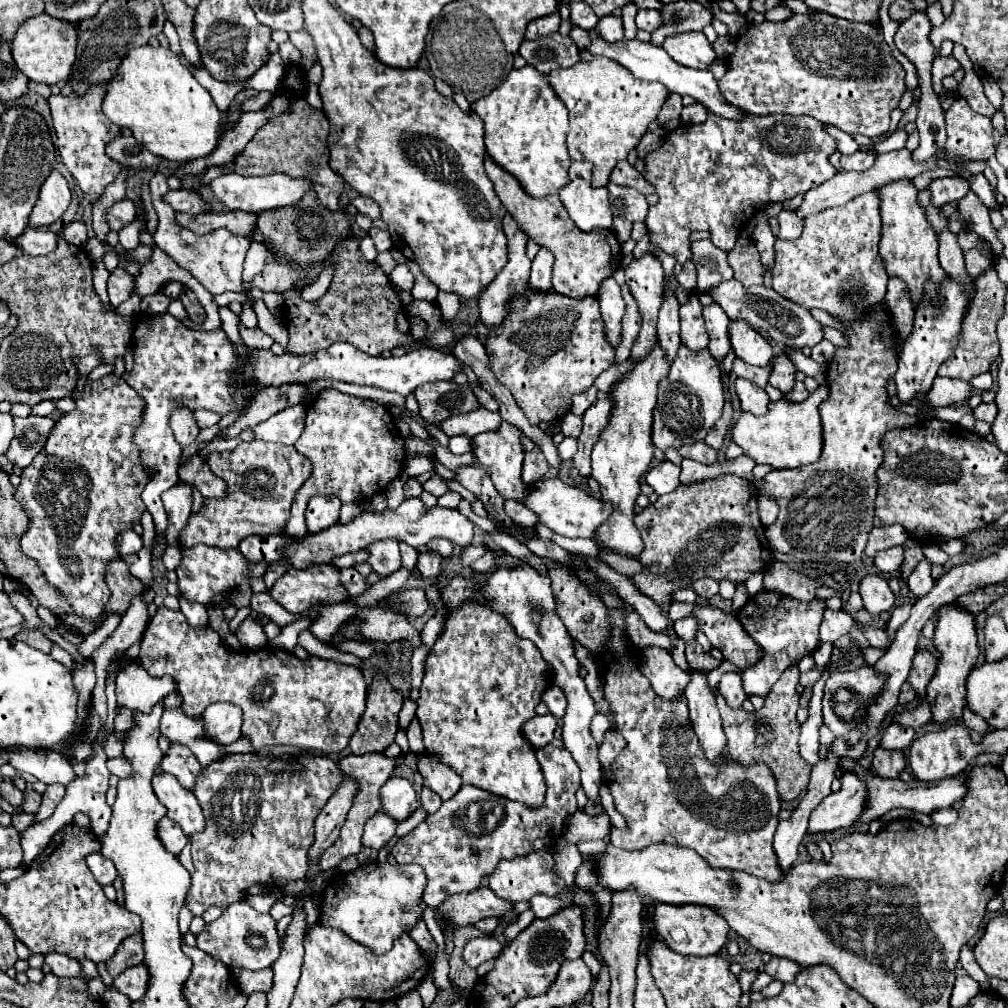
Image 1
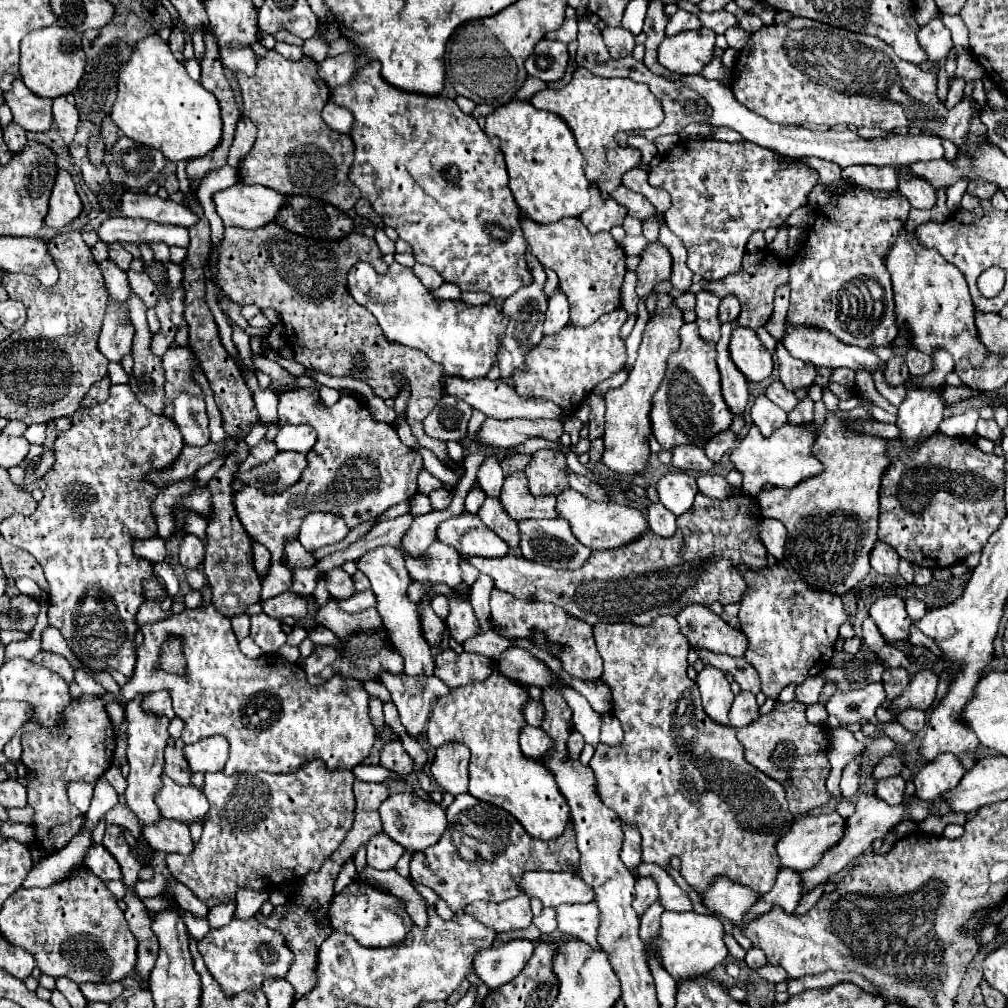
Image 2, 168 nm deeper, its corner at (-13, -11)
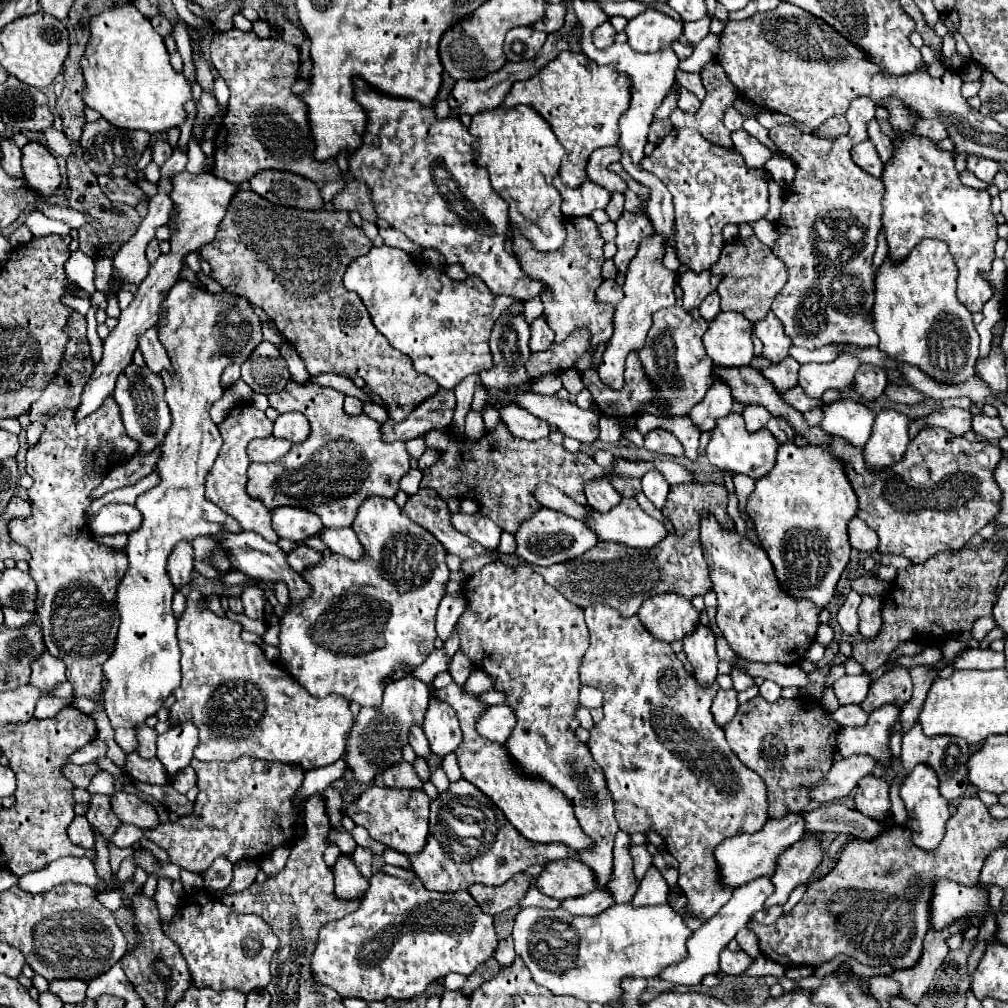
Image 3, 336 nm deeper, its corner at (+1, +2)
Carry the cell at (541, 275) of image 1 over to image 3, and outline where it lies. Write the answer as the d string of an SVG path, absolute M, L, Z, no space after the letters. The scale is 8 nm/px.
M536 317L532 323L530 349L532 351L546 351L552 343L554 343L554 331L548 327L544 317Z

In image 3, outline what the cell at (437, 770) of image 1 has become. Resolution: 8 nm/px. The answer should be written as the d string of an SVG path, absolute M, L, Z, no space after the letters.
M436 697L430 699L430 707L426 711L424 733L428 737L430 751L438 757L452 753L462 741L462 731L454 709L448 703L438 701Z

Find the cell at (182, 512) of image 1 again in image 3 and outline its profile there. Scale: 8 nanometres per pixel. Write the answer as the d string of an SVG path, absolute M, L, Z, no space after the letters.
M180 541L172 555L168 557L168 575L170 581L174 583L176 589L180 589L182 585L186 585L190 581L190 573L192 573L192 563L194 563L194 547L188 541Z

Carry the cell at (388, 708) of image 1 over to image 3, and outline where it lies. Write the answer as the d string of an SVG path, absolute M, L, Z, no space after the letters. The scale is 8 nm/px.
M406 761L394 763L382 775L384 775L384 785L386 787L404 787L404 789L420 789L422 787L422 781L418 779L416 771Z

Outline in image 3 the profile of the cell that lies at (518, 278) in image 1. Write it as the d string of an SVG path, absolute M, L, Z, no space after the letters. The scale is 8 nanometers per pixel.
M520 313L520 315L502 315L502 319L494 323L492 335L490 335L490 349L492 349L494 363L492 363L492 367L488 371L480 373L480 379L482 379L484 387L518 389L518 387L524 387L528 383L524 363L530 357L530 347L528 347L530 335L532 335L530 325L524 319L524 313Z

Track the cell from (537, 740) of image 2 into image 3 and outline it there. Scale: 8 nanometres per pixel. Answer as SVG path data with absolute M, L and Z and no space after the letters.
M492 705L480 719L478 719L478 733L490 741L504 743L508 735L512 735L512 727L516 725L516 715L512 707L506 705Z

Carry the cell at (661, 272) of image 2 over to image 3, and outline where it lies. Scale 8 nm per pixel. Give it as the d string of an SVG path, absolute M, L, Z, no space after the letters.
M628 211L622 213L622 217L616 221L616 227L618 227L618 235L616 235L618 253L614 255L614 265L620 273L626 273L628 263L636 255L640 241L652 237L654 227L644 213L628 213Z

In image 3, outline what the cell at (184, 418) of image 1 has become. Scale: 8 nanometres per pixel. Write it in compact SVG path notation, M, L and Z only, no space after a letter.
M156 327L148 329L148 331L140 337L140 351L142 351L142 355L144 355L144 361L146 361L148 369L152 369L152 371L172 371L168 353L164 351L164 345L162 345L160 339L158 339Z

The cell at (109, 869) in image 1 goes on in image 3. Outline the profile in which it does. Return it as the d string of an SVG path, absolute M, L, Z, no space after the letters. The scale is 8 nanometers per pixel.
M74 817L72 825L68 827L68 835L70 835L70 841L84 847L84 849L94 849L94 831L92 827L88 825L86 817Z

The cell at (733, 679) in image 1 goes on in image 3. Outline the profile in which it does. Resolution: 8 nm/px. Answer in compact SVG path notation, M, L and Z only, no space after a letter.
M720 689L714 697L714 703L712 703L712 715L714 715L714 721L724 727L730 719L734 719L738 711L738 691L736 689Z

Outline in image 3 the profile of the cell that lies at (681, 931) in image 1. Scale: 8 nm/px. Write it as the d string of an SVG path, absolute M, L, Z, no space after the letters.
M630 903L612 905L608 911L602 911L596 917L576 917L564 911L562 907L554 911L546 909L520 909L514 923L514 945L516 955L532 971L532 979L544 985L554 995L570 995L582 999L586 1003L608 1003L612 999L620 999L622 977L654 977L660 975L666 967L680 963L686 955L686 941L692 935L692 929L684 923L684 917L676 913L668 903L652 905L652 907L632 907Z

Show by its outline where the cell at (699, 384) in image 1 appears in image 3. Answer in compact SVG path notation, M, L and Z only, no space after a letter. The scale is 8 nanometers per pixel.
M666 307L654 313L654 323L648 331L644 349L640 351L642 369L652 383L656 395L650 405L658 407L662 413L672 417L686 417L694 405L698 405L708 387L712 385L714 363L708 359L708 353L702 345L702 337L708 329L708 323L700 317L694 319L684 311L684 307Z

